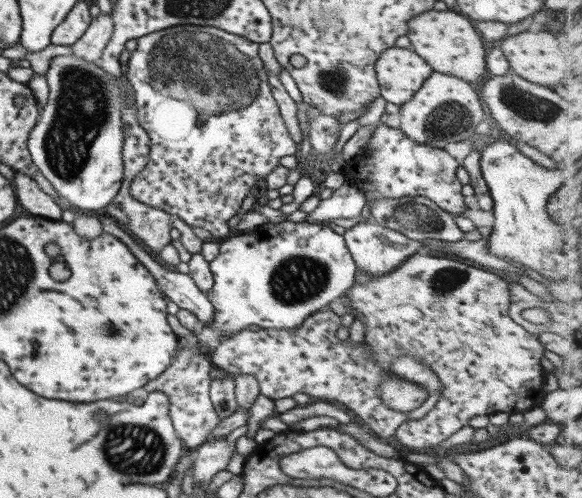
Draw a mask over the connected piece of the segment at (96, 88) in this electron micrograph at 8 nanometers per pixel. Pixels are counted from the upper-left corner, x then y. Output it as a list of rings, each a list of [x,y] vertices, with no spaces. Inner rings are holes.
[[[72,54],[52,57],[44,77],[46,84],[48,84],[46,104],[42,108],[42,111],[39,112],[36,123],[34,123],[34,127],[30,129],[28,139],[26,139],[26,148],[28,148],[30,160],[32,160],[32,164],[40,170],[42,176],[50,182],[52,189],[54,189],[64,201],[68,201],[72,207],[76,207],[77,209],[86,210],[90,214],[97,214],[101,212],[104,207],[106,207],[106,204],[116,195],[118,186],[120,186],[120,182],[122,181],[122,131],[120,131],[122,121],[120,121],[120,108],[122,108],[122,104],[124,104],[122,103],[122,100],[124,100],[122,94],[126,94],[124,93],[124,87],[126,87],[125,80],[120,81],[121,77],[114,79],[112,75],[108,75],[106,71],[102,71],[102,69],[100,69],[100,59],[96,59],[96,61],[90,63],[84,61],[84,59],[80,59],[80,57],[74,57]]]

